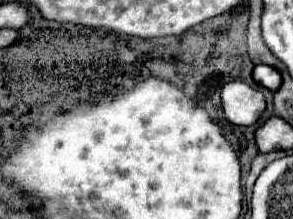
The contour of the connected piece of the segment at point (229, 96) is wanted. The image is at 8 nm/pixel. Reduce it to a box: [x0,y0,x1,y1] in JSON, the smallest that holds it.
[221,80,265,126]

